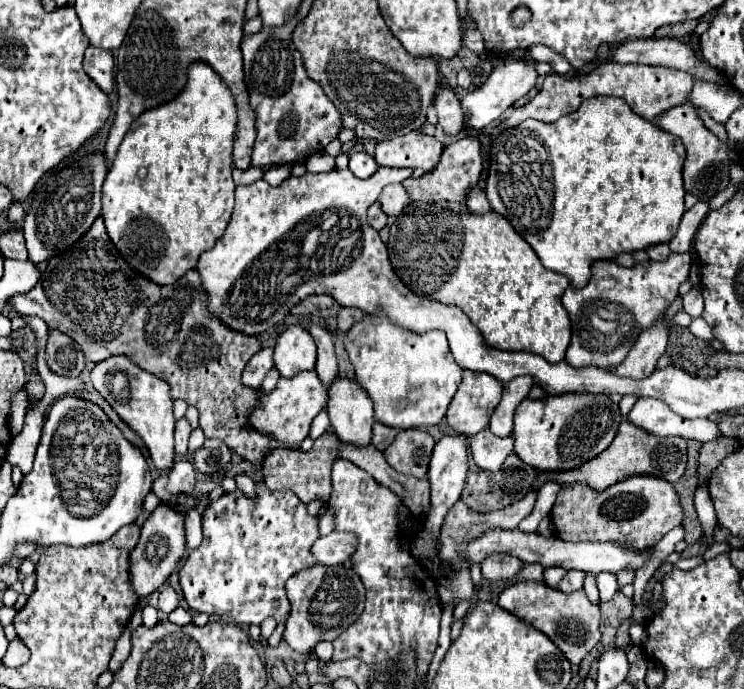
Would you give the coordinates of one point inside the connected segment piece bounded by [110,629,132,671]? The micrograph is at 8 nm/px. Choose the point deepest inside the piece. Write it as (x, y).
(122, 651)

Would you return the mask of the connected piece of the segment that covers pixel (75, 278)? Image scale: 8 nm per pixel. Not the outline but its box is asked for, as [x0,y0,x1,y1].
[10,217,270,467]

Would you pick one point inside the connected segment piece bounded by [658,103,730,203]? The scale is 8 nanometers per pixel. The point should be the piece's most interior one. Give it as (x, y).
(706, 169)

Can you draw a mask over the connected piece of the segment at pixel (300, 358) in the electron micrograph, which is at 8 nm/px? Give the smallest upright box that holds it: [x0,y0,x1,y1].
[274,325,316,377]

